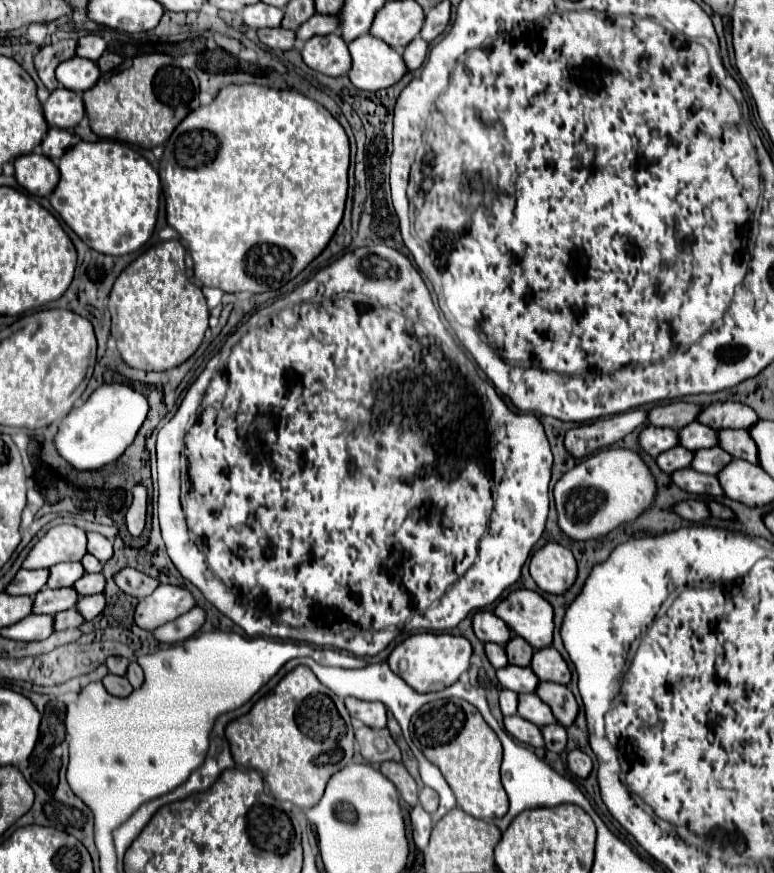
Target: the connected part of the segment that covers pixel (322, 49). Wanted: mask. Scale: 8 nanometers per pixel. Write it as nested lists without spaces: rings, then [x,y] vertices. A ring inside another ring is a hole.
[[[336,33],[308,39],[302,47],[302,59],[314,71],[330,77],[346,75],[352,67],[348,45]]]

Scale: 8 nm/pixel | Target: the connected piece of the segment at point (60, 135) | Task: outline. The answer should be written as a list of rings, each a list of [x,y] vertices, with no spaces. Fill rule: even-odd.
[[[50,127],[44,141],[42,141],[42,151],[46,157],[50,157],[54,163],[60,161],[60,157],[70,149],[74,147],[76,143],[80,143],[80,137],[70,131],[70,129],[54,129]]]

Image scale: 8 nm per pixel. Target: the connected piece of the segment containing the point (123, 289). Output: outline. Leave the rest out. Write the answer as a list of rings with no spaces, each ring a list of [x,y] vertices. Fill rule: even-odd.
[[[162,241],[160,245],[150,247],[136,261],[132,261],[114,283],[108,303],[108,311],[112,315],[112,337],[116,339],[116,347],[122,359],[134,369],[168,371],[172,367],[178,367],[188,357],[194,355],[194,351],[200,347],[204,339],[210,313],[204,293],[196,285],[192,285],[186,277],[184,255],[186,249],[182,247],[180,241]]]

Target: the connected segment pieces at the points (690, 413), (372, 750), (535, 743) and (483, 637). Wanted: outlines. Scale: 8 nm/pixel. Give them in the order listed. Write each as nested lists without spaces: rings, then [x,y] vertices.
[[[684,401],[658,405],[658,407],[654,407],[650,411],[648,423],[656,425],[656,427],[670,427],[670,429],[678,429],[680,431],[682,427],[690,425],[692,421],[696,421],[700,411],[702,411],[702,405],[684,403]]]
[[[362,727],[356,731],[356,741],[360,745],[360,753],[368,763],[384,763],[384,761],[400,761],[400,749],[390,737],[388,729],[370,729]]]
[[[520,715],[504,717],[504,725],[506,725],[506,731],[512,737],[516,737],[518,741],[522,741],[526,745],[532,745],[532,747],[544,747],[544,737],[542,737],[540,727],[522,719]]]
[[[478,611],[474,615],[474,633],[484,643],[506,645],[512,639],[510,627],[492,611]]]

